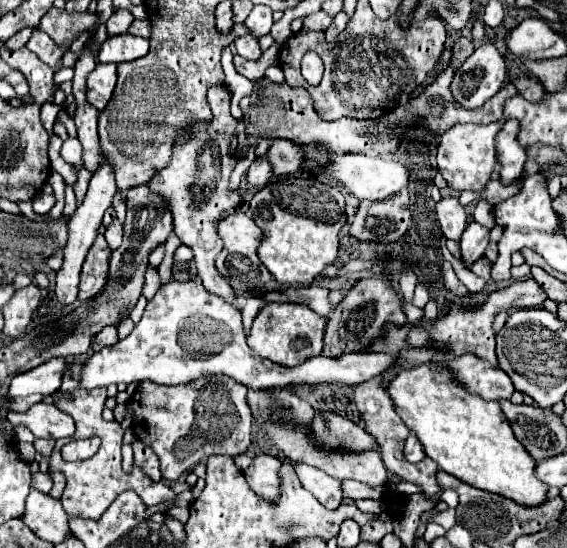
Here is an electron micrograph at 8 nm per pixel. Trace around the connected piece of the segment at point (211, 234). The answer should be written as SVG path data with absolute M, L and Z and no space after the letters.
M224 85L212 87L208 91L208 101L214 113L214 119L210 125L194 125L190 135L184 135L184 139L178 139L178 145L174 147L174 157L166 169L154 175L154 179L148 183L152 193L160 193L166 197L172 215L174 215L174 233L182 239L184 245L188 245L194 251L194 265L198 269L198 277L208 293L222 297L230 305L238 307L236 295L228 281L216 271L214 259L222 249L222 241L216 235L216 223L220 219L222 211L228 211L240 203L238 191L228 191L228 179L234 169L234 165L240 161L240 155L230 155L230 139L236 133L238 135L238 153L242 151L246 143L244 133L244 121L236 121L230 115L230 95Z

